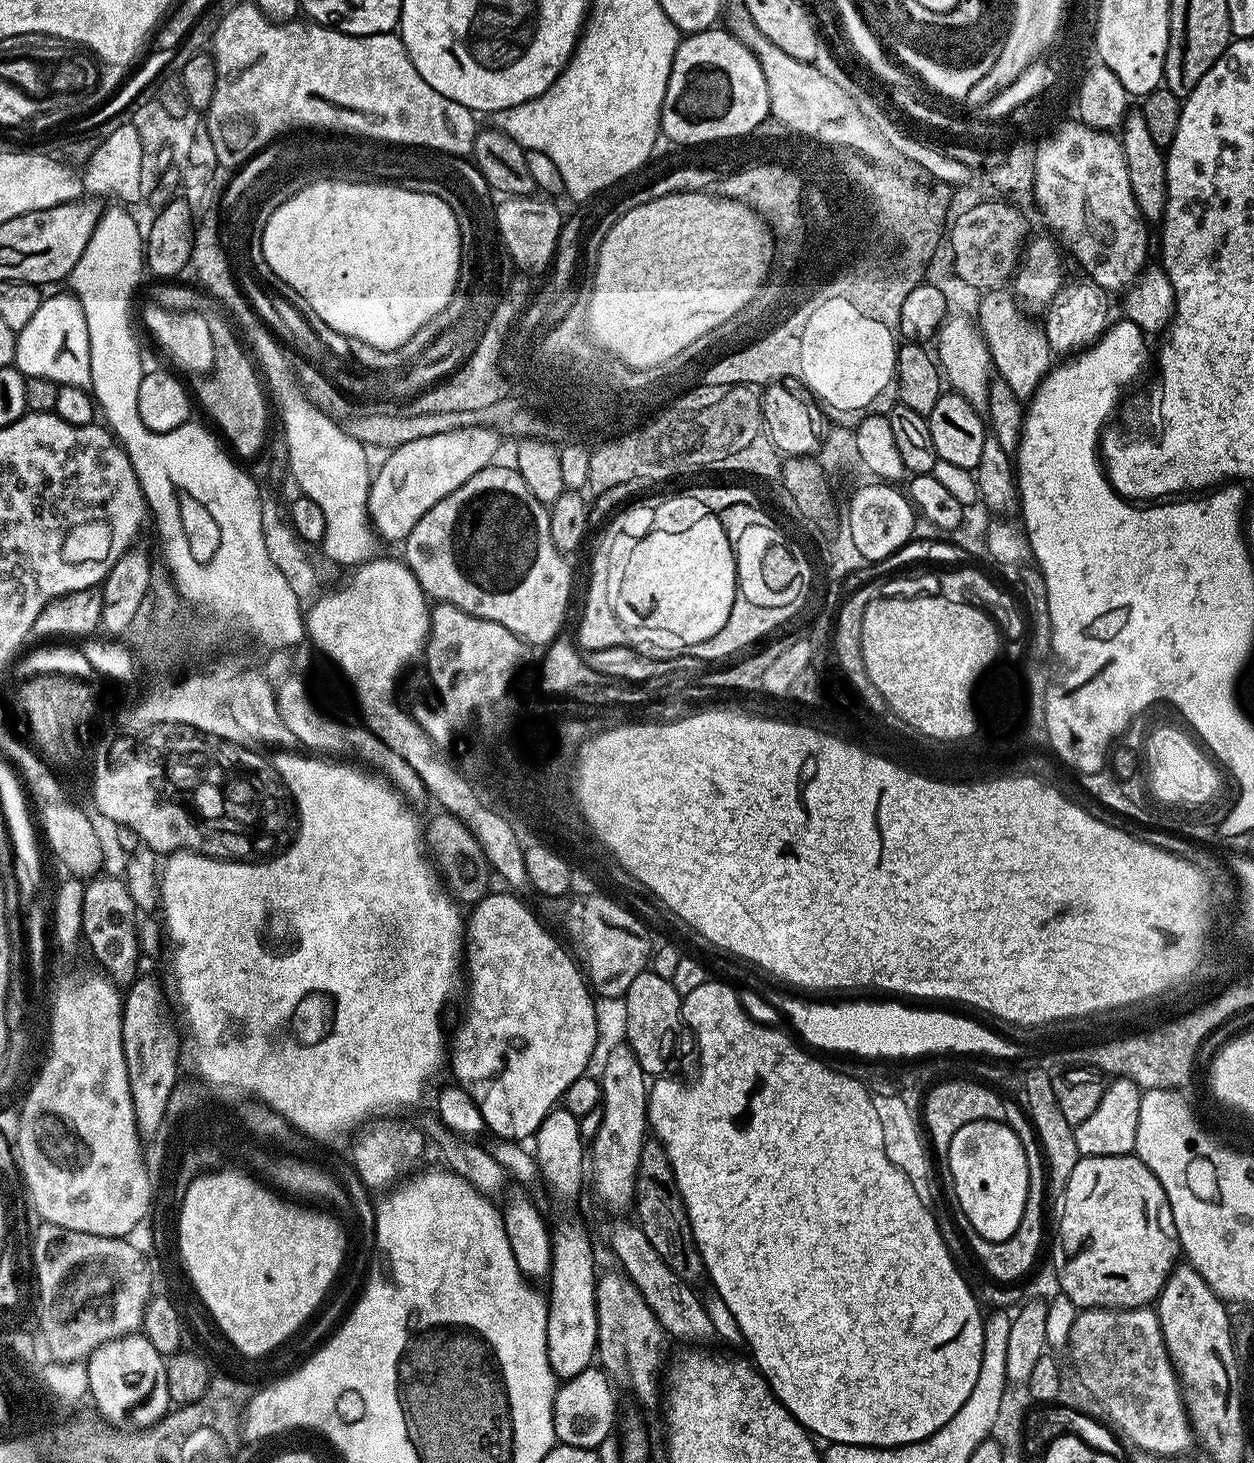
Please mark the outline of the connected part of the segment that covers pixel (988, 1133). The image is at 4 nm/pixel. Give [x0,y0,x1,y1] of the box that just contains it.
[946,1120,1028,1240]

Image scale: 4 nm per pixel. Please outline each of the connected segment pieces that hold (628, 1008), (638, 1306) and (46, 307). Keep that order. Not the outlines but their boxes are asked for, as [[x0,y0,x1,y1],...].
[[622,970,682,1078],[596,1271,670,1408],[15,291,92,388]]

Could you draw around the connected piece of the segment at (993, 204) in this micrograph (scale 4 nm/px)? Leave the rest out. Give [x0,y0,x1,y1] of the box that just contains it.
[948,198,1028,292]

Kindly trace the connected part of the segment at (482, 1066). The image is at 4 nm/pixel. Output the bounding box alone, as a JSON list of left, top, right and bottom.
[450,891,596,1142]

